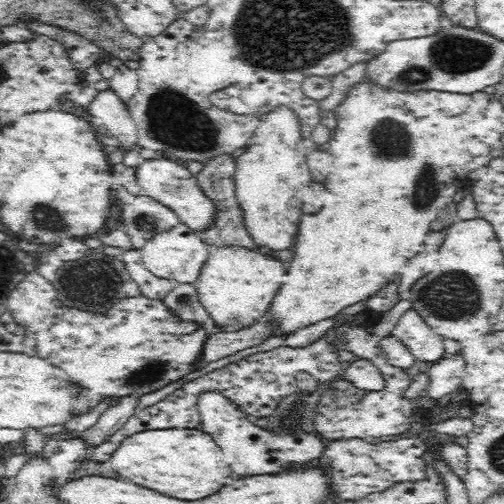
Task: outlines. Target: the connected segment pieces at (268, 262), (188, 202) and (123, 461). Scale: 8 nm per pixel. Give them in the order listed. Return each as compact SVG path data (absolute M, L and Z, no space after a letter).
M217 243L208 244L208 254L205 255L204 262L198 270L197 278L192 284L198 295L202 306L208 311L216 323L223 323L223 326L230 325L235 321L242 321L250 325L253 321L261 319L264 314L264 308L268 306L268 302L272 300L272 296L276 294L276 288L280 286L282 274L284 274L284 266L280 260L260 254L256 248L240 246L239 243Z
M165 156L148 158L148 160L140 159L140 163L136 166L135 177L136 184L145 196L172 209L179 220L193 231L200 230L212 218L213 206L210 206L210 201L201 194L201 190L197 188L196 181L192 180L192 174L187 168L177 164L174 160Z
M160 428L128 434L112 450L110 464L120 477L128 478L134 484L168 494L172 498L204 498L220 486L230 484L234 476L220 464L218 445L207 432L188 428Z

